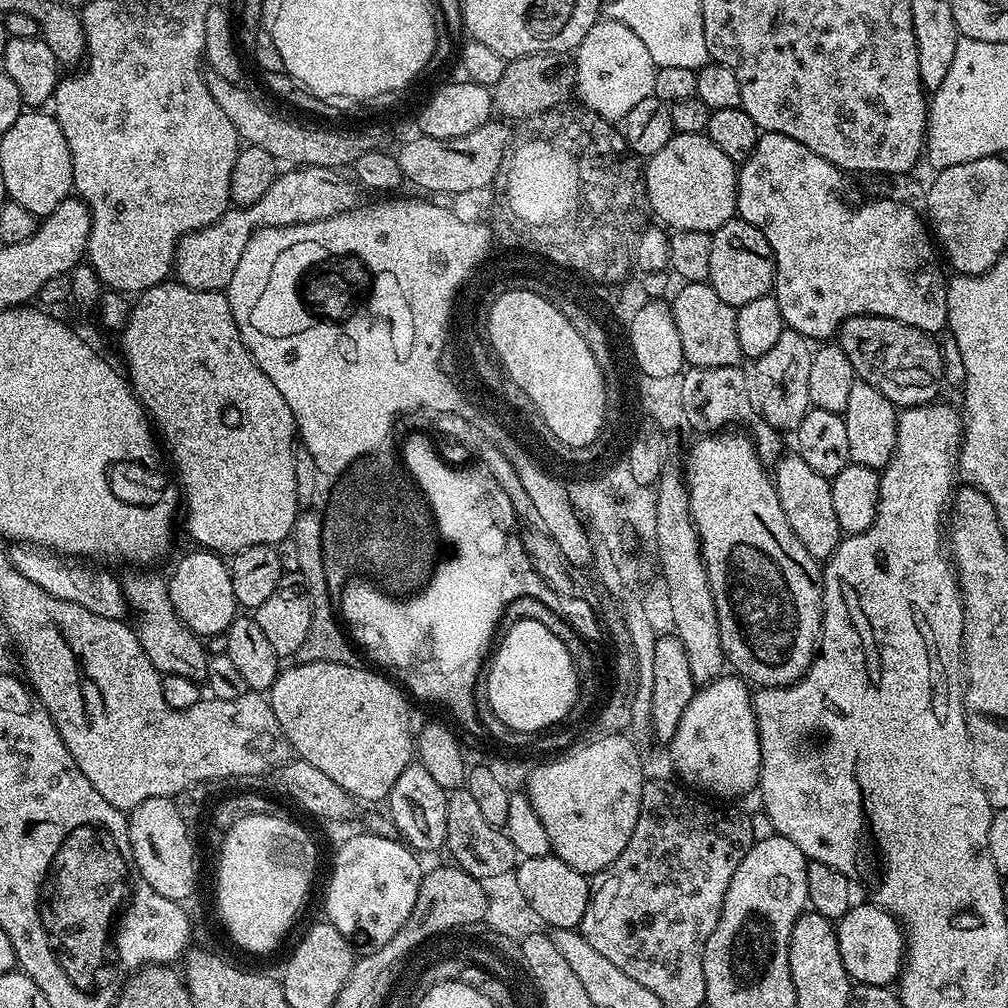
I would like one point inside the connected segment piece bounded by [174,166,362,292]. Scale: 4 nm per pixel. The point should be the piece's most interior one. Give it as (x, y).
(206, 259)

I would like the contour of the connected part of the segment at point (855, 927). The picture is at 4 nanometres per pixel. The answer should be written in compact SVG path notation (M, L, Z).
M871 902L863 903L853 903L850 911L835 925L838 954L842 954L842 966L846 966L849 977L856 984L888 986L899 977L904 966L906 936L891 912Z

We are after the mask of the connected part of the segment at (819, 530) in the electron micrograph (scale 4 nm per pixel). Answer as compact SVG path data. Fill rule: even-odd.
M795 454L781 455L775 461L774 483L778 502L782 502L782 511L786 513L786 522L790 522L790 530L810 550L810 554L818 562L827 561L829 556L840 545L842 533L838 526L838 517L834 515L834 498L829 477L818 474L802 458Z

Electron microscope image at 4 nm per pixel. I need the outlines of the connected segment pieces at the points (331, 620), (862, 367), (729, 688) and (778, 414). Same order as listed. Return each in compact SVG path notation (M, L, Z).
M304 510L297 515L296 526L293 528L290 537L294 542L298 542L299 572L306 578L306 586L310 586L310 602L312 603L310 634L306 634L306 642L302 642L302 646L297 650L294 660L297 664L338 662L346 666L357 666L357 649L354 647L353 641L346 635L345 629L334 611L334 596L326 586L326 570L322 558L322 522L324 518L319 511L308 511L312 510Z
M851 316L840 323L838 346L850 358L857 377L877 388L897 409L930 404L940 392L944 360L929 333L881 316Z
M736 674L719 676L694 694L690 706L686 706L682 713L678 730L674 730L671 744L666 748L666 752L672 755L677 774L681 776L679 779L689 789L724 802L736 802L739 796L759 785L760 735L752 698L749 685Z
M785 330L778 342L767 354L762 354L754 362L756 373L750 376L751 387L754 389L754 403L759 415L770 426L781 434L795 433L808 413L810 398L810 362L812 361L813 345L807 336L791 330Z

